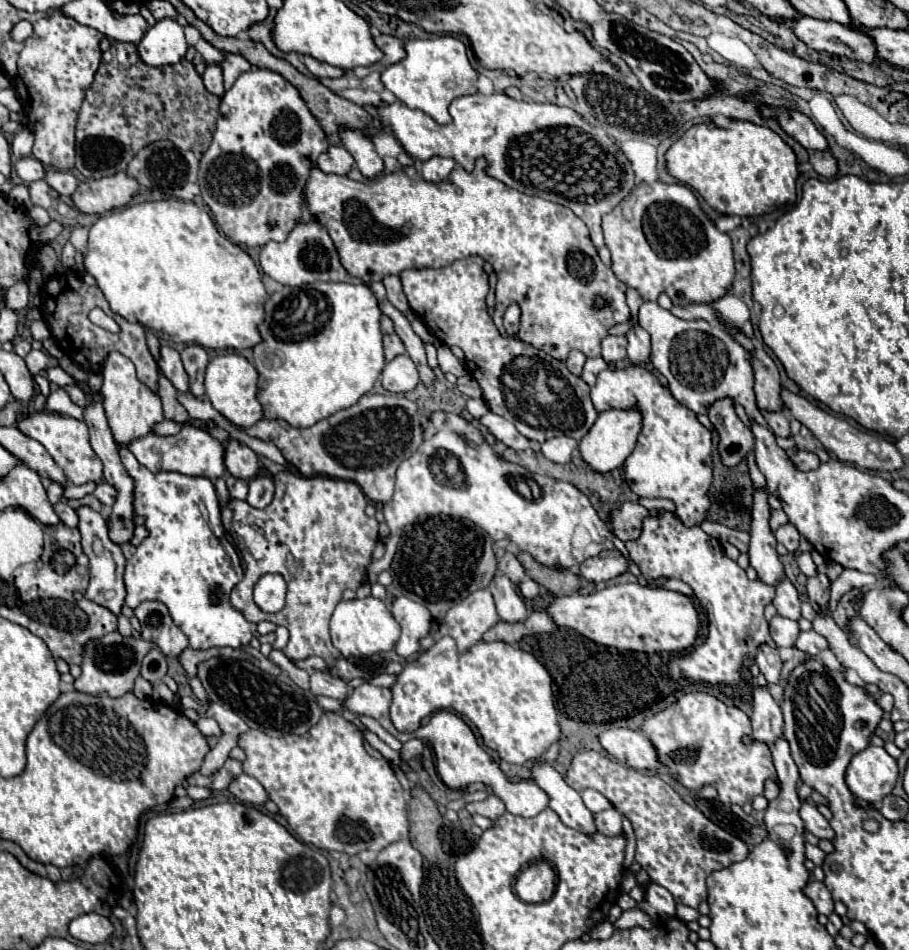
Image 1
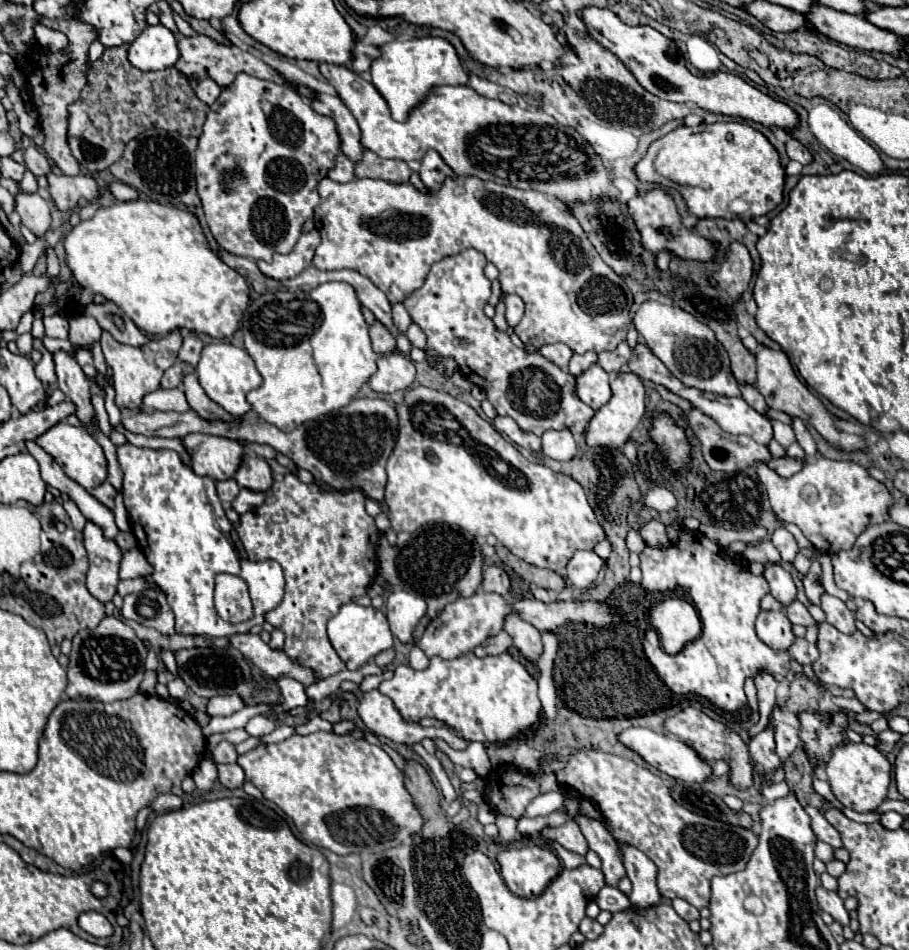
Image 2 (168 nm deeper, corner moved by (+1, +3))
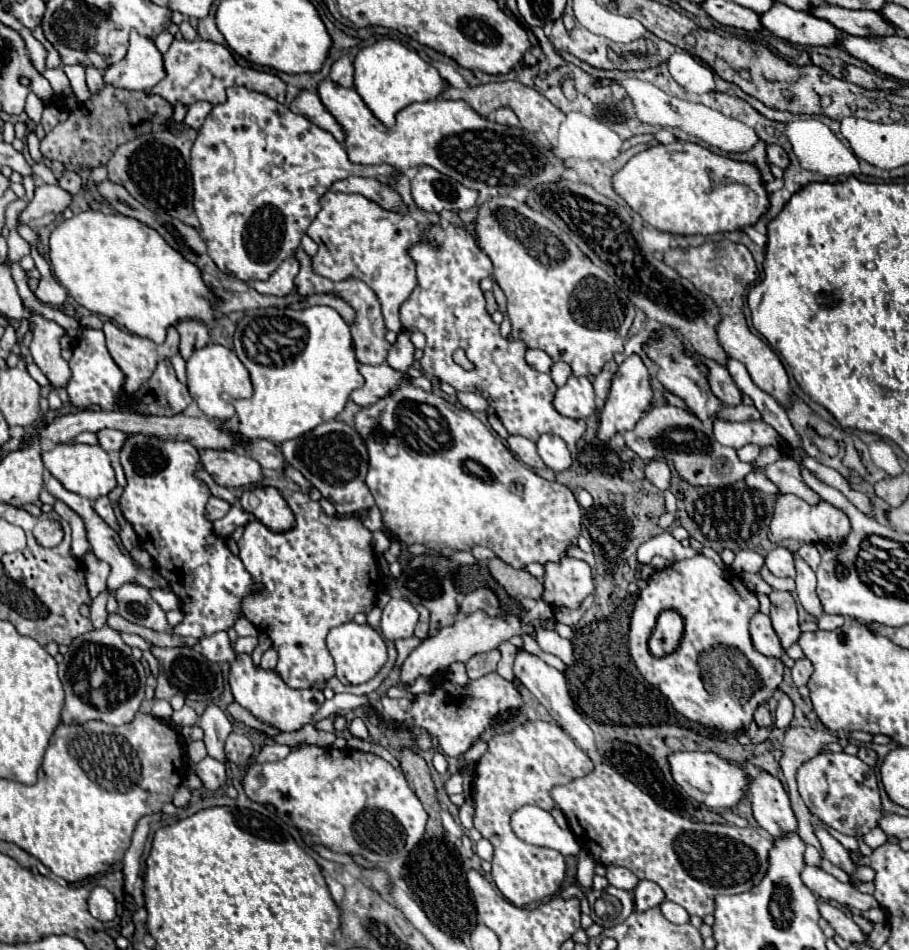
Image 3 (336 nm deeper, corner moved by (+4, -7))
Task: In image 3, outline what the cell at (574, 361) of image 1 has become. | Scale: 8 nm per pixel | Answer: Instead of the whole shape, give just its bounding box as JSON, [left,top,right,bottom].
[525,350,553,372]

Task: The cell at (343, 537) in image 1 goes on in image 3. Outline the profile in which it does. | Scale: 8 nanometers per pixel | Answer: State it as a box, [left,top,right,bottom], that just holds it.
[237,492,377,688]

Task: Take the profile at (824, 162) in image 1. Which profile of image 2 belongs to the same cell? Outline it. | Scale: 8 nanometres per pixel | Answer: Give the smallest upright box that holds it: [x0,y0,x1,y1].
[786,140,814,164]

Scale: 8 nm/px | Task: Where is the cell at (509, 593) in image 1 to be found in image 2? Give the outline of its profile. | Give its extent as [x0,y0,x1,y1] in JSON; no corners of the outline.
[504,612,542,662]

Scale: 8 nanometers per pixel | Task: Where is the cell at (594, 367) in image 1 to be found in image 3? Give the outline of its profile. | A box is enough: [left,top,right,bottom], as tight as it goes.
[549,362,571,386]

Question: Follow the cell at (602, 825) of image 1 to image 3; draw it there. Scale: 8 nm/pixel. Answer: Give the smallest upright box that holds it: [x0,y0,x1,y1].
[633,880,665,912]

